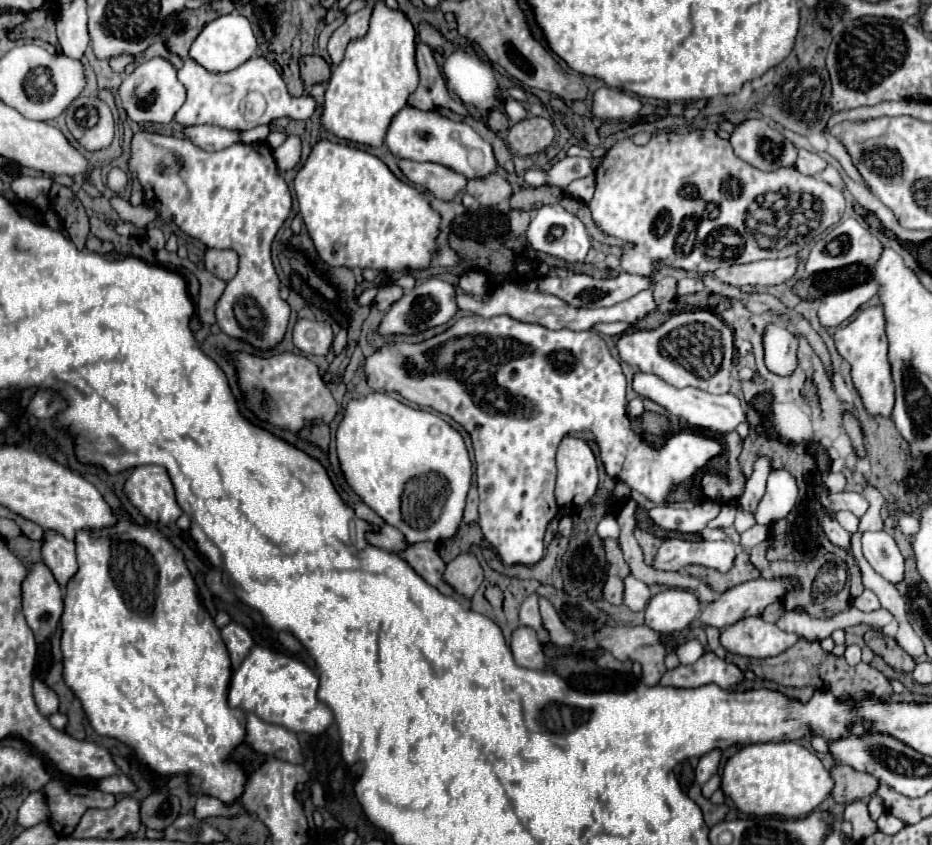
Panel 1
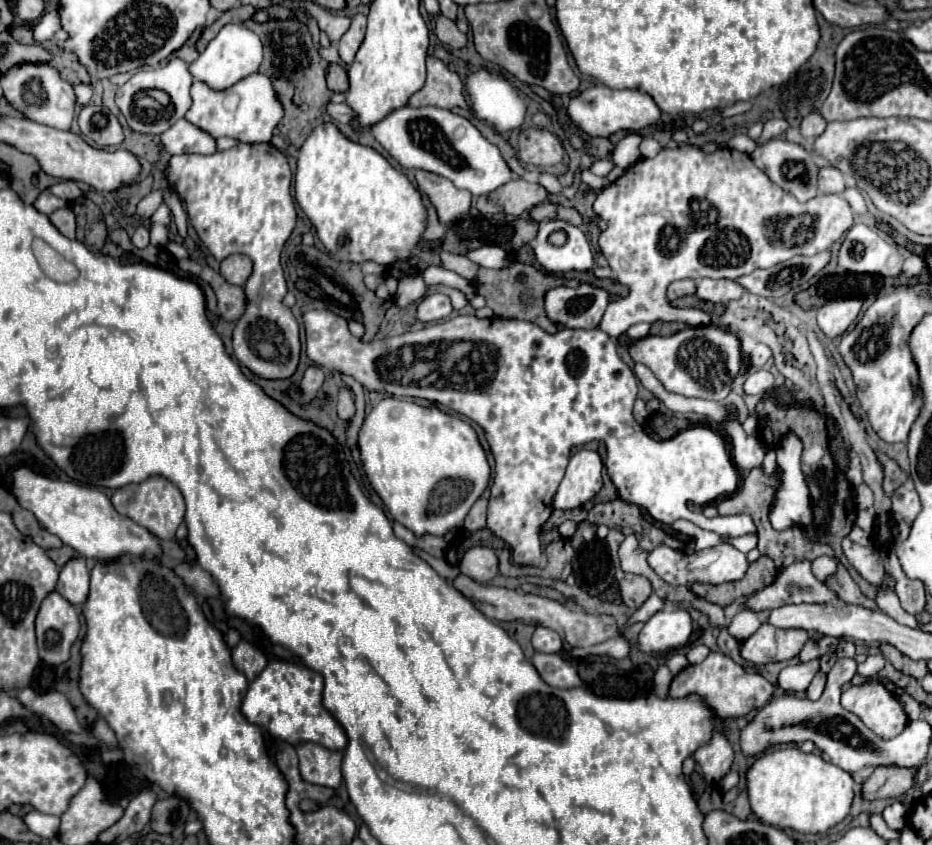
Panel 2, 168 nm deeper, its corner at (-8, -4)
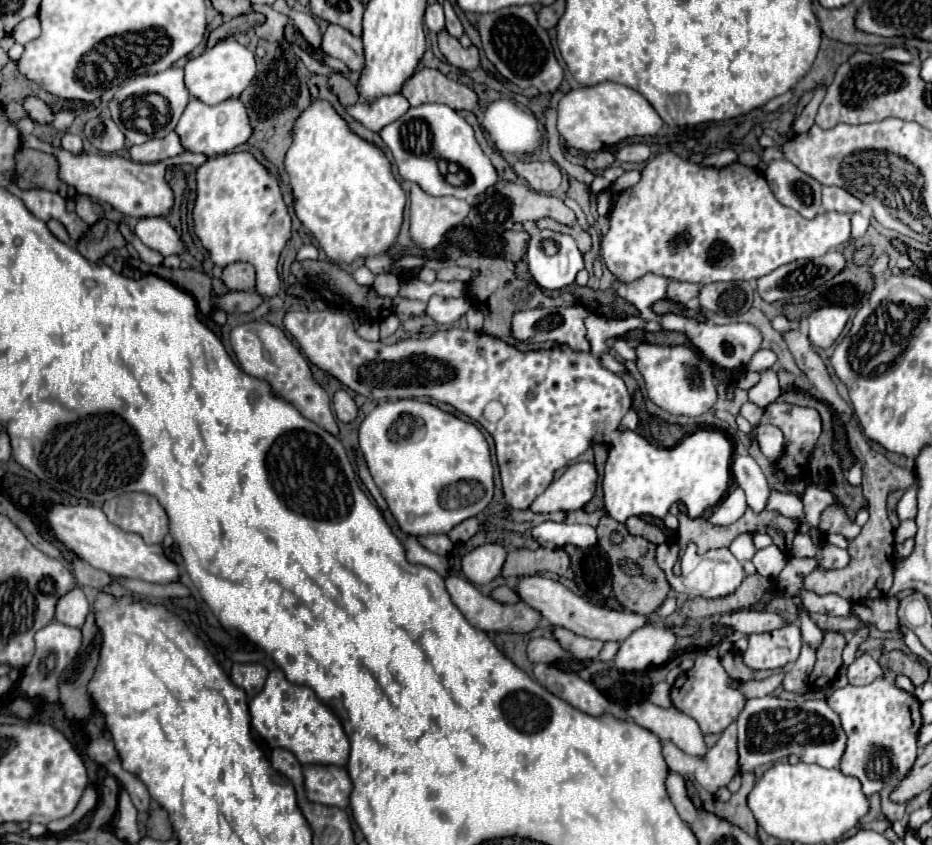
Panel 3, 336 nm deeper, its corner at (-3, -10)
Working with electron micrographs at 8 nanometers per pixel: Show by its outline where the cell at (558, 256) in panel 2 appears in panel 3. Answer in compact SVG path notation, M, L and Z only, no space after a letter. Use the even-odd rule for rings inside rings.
M540 230L528 242L528 268L542 288L560 290L574 282L578 270L584 268L584 260L572 236L552 230ZM544 240L554 240L558 252L552 256L544 254Z

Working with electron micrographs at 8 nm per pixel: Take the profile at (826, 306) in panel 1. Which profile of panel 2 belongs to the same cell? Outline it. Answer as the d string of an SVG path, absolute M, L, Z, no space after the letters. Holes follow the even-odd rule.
M857 298L829 300L817 310L817 324L825 336L843 334L859 316L863 302Z

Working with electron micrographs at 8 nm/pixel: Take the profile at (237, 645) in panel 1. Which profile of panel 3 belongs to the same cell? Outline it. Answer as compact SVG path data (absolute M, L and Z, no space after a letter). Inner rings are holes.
M234 664L230 674L232 682L236 686L242 686L246 694L250 694L250 698L256 696L260 688L264 688L266 676L268 676L268 670L262 664Z

